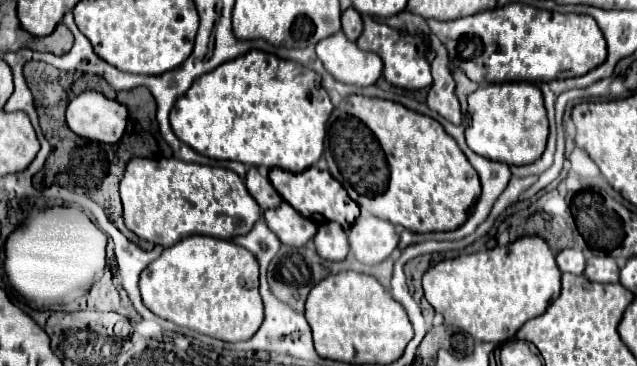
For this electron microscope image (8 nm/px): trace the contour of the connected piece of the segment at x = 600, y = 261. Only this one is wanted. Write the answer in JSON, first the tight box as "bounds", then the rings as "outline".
{"bounds":[584,257,618,283],"outline":[[[590,257],[590,259],[586,259],[584,275],[590,281],[616,283],[618,281],[618,263],[612,257]]]}

